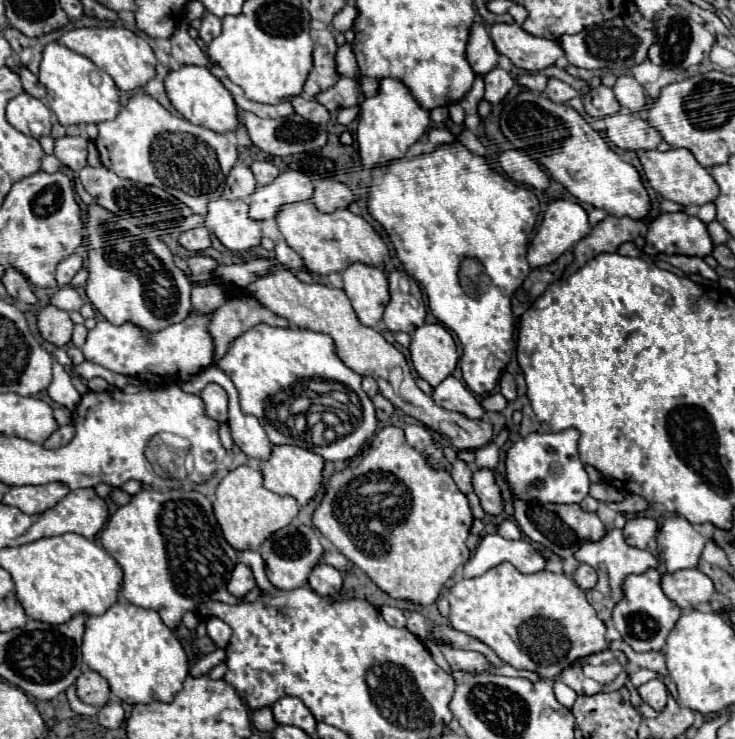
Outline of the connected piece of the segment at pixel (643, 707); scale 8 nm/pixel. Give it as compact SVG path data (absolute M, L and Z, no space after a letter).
M630 687L630 693L632 693L632 705L640 711L642 717L650 717L650 719L654 719L654 715L658 715L650 705L646 705L646 703L642 703L642 701L636 699L636 689L634 689L634 687Z

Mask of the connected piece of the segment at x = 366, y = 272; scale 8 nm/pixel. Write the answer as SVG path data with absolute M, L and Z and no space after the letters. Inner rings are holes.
M354 263L342 273L342 281L360 323L378 329L382 325L384 307L390 299L384 271L378 267Z

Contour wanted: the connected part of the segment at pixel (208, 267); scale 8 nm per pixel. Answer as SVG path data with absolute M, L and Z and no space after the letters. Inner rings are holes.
M192 255L188 259L188 267L192 271L192 279L194 281L218 281L212 275L212 269L216 267L216 261L212 257L206 255Z

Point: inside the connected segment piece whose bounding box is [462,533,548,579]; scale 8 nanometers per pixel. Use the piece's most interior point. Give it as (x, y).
(493, 549)

